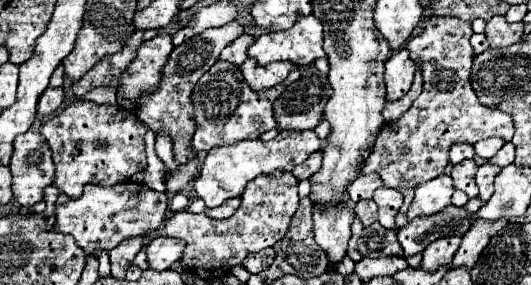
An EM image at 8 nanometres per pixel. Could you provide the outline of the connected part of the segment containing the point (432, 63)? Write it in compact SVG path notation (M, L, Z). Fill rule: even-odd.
M429 17L425 29L411 37L407 43L407 51L411 59L421 67L423 73L423 91L401 119L393 123L385 123L377 141L373 145L371 155L367 157L363 171L375 171L381 175L385 187L399 189L403 193L403 207L395 217L395 225L401 228L408 223L407 211L411 203L411 195L415 185L439 177L449 165L449 151L455 143L477 143L487 137L503 137L511 141L513 137L513 121L511 115L493 111L479 103L473 87L471 87L471 63L475 53L471 51L471 23L461 21L457 17Z

